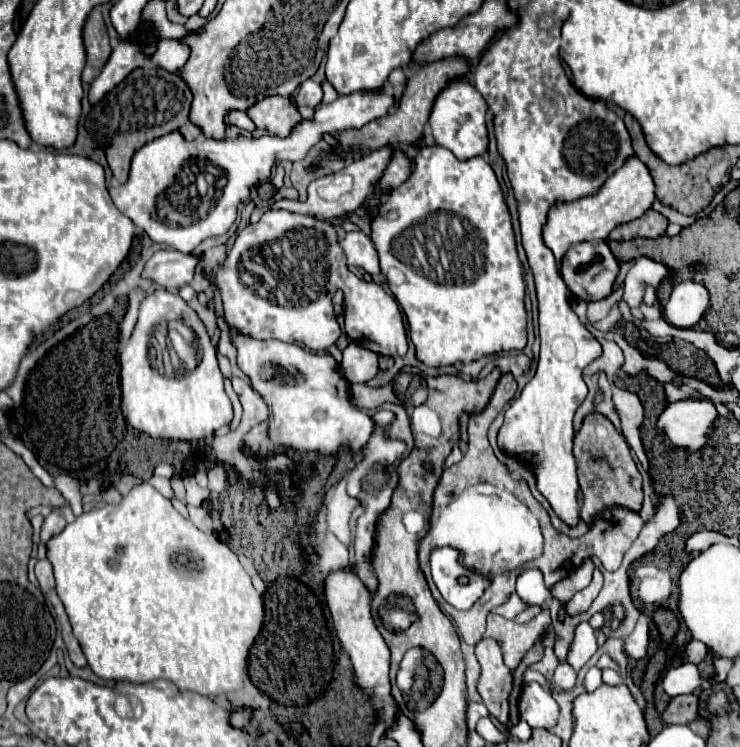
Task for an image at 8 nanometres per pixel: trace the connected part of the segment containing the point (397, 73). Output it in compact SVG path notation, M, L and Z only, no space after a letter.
M396 68L392 74L390 74L390 80L388 80L388 92L394 96L394 100L396 100L396 104L398 104L398 100L400 100L400 96L404 94L404 90L406 90L406 74L404 74L404 70L402 68Z

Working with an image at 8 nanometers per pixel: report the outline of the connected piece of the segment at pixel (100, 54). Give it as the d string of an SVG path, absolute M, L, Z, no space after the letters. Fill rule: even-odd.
M94 8L88 14L84 32L82 32L82 40L84 40L84 50L86 50L86 68L82 72L82 82L90 84L100 74L100 70L104 68L104 64L110 58L108 30L102 20L102 12L98 8Z

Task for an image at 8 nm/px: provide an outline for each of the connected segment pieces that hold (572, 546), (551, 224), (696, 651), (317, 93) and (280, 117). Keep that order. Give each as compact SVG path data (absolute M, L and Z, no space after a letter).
M518 480L518 498L520 498L536 516L540 516L540 526L542 526L542 534L544 534L544 552L542 552L540 558L528 562L528 566L542 570L544 580L546 580L546 588L552 588L558 580L566 578L574 568L578 568L578 566L582 564L584 558L590 558L592 554L596 554L596 556L600 558L602 566L604 566L608 572L618 570L624 552L632 546L632 542L638 538L638 534L640 534L640 530L642 530L642 526L644 526L644 522L642 522L642 518L640 518L638 512L628 510L628 508L620 508L620 506L610 506L610 508L604 508L604 510L590 522L588 532L586 532L584 536L580 536L580 538L568 538L566 534L558 532L558 530L552 526L552 522L550 522L550 518L548 518L548 512L540 506L540 502L532 496L530 488L528 488L522 480Z
M636 154L628 156L624 166L618 168L596 194L572 202L556 202L548 210L548 218L542 230L544 244L552 250L556 262L560 262L572 244L578 244L582 240L606 240L616 226L640 218L654 200L654 182L648 166Z
M692 640L686 646L686 660L694 662L694 664L700 664L706 658L706 652L708 652L708 648L704 644L700 644L698 640Z
M306 80L300 84L300 90L296 94L296 100L300 106L310 106L310 108L318 108L320 100L322 100L322 88L320 84L316 84L314 80Z
M266 96L246 110L256 128L266 130L274 136L288 136L292 124L300 120L300 112L284 96Z

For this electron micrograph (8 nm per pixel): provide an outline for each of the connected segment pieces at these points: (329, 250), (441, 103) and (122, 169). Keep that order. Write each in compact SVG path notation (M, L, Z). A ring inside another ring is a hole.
M268 210L258 224L248 224L242 232L238 232L224 264L216 270L214 276L208 276L208 280L216 284L224 302L226 320L234 330L256 336L260 340L276 338L284 342L304 344L314 352L324 352L342 334L332 310L332 296L338 290L334 280L342 268L348 266L332 224L286 210Z
M454 80L452 84L448 84L448 88L440 92L432 108L432 114L430 114L432 136L438 146L452 150L458 160L470 160L476 156L484 156L490 144L486 114L488 114L488 104L480 96L480 92L472 88L468 80Z
M148 64L148 68L134 70L122 84L118 84L100 104L92 106L88 112L86 128L96 142L108 144L106 158L114 172L114 178L124 184L130 172L130 160L138 148L154 138L160 138L168 132L180 130L186 140L194 140L202 134L200 126L192 124L190 114L192 92L188 84L164 68Z

